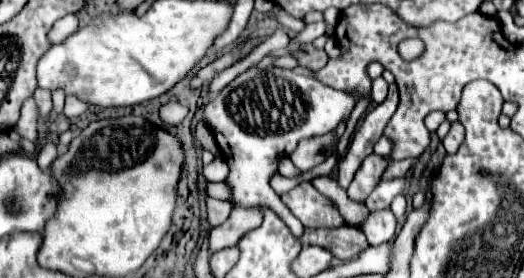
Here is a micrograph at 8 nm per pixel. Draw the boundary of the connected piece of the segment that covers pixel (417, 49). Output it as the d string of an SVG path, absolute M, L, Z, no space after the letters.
M405 39L401 45L399 45L399 53L403 59L415 59L423 53L423 41L421 39Z

